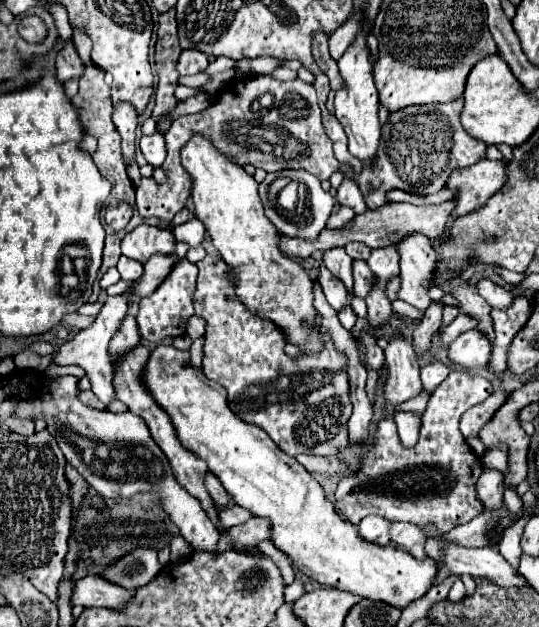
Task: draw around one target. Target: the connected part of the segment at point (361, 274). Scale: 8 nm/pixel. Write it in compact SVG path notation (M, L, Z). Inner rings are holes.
M355 260L353 262L353 278L355 278L355 284L353 284L355 296L365 298L367 292L371 290L371 286L373 286L373 282L375 282L375 276L367 268L367 262L365 260Z

